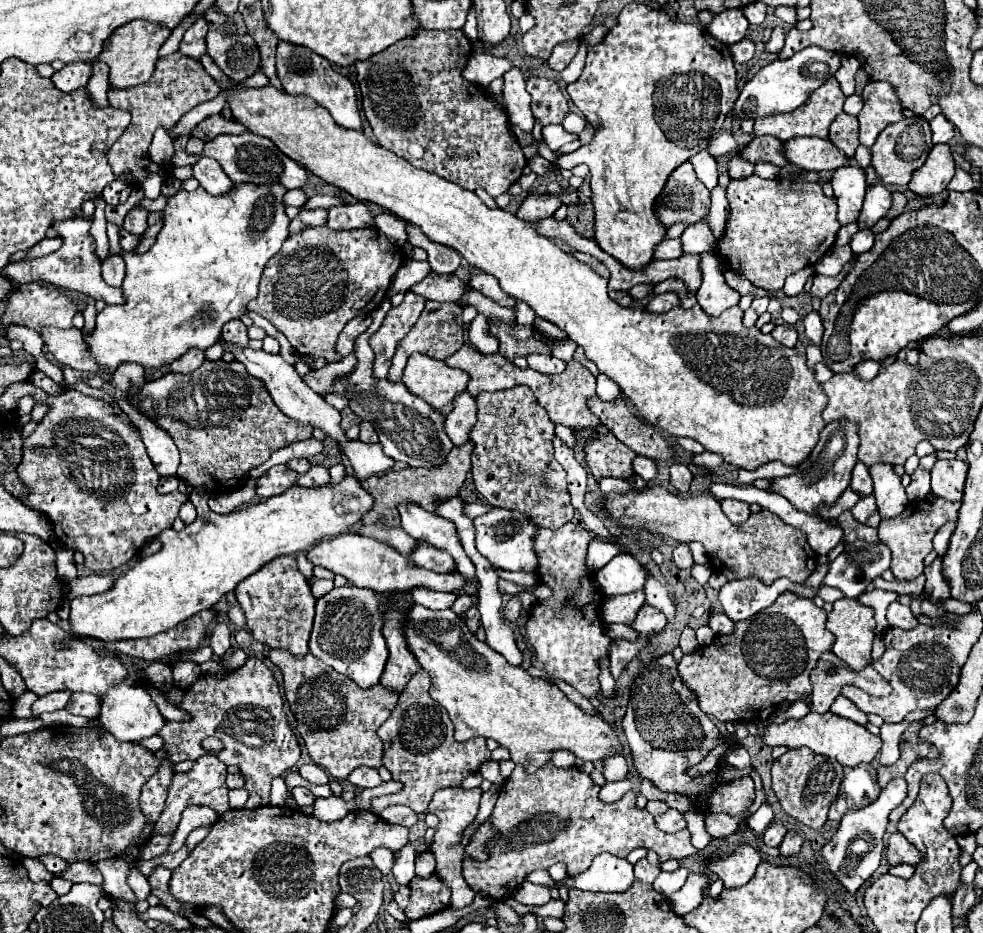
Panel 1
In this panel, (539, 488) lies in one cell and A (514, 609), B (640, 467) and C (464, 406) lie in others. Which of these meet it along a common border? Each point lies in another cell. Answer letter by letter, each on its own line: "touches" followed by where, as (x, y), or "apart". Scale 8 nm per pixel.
A: apart
B: apart
C: touches (476, 418)

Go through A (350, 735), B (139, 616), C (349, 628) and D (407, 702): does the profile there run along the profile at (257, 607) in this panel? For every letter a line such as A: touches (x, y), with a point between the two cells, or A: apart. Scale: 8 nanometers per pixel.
A: touches (290, 652)
B: touches (262, 567)
C: touches (312, 624)
D: apart

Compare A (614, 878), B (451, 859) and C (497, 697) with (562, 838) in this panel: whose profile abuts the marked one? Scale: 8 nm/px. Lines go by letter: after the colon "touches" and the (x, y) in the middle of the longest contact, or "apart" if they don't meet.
A: touches (593, 859)
B: touches (465, 879)
C: touches (532, 771)

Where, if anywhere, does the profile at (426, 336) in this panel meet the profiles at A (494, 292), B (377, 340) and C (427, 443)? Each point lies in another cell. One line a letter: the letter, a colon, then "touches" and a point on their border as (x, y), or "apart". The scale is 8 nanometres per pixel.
A: apart
B: touches (403, 337)
C: touches (393, 380)

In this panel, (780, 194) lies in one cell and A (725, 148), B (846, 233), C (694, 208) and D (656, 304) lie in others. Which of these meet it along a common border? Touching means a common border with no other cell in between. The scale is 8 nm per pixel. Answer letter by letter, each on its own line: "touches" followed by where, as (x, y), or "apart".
A: apart
B: touches (836, 235)
C: apart
D: apart

